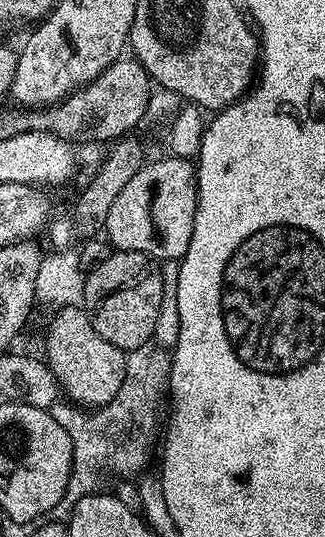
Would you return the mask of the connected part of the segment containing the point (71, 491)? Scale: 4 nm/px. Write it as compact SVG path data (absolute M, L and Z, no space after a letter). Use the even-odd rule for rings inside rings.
M149 343L134 348L125 354L125 358L125 377L121 389L105 406L90 411L83 420L77 420L73 414L66 415L60 401L55 401L48 408L50 416L66 430L73 443L69 484L61 500L49 513L52 521L69 520L77 502L97 490L98 482L106 472L119 476L121 480L133 480L145 472L143 470L149 462L155 438L157 406L170 379L170 355L162 347Z

